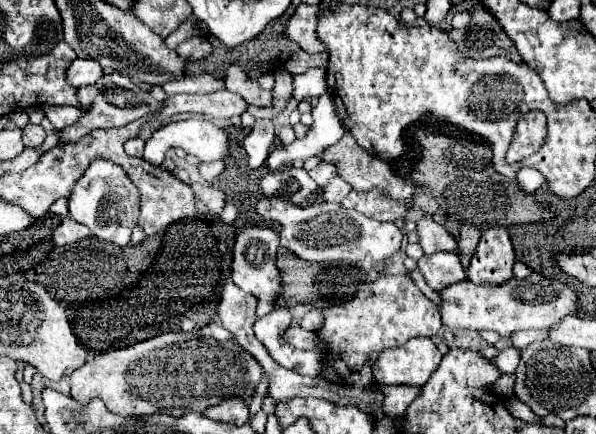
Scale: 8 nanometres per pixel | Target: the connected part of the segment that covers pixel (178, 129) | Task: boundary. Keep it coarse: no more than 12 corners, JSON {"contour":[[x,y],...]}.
{"contour":[[208,120],[172,122],[146,142],[160,166],[168,148],[200,162],[226,160],[230,138]]}

